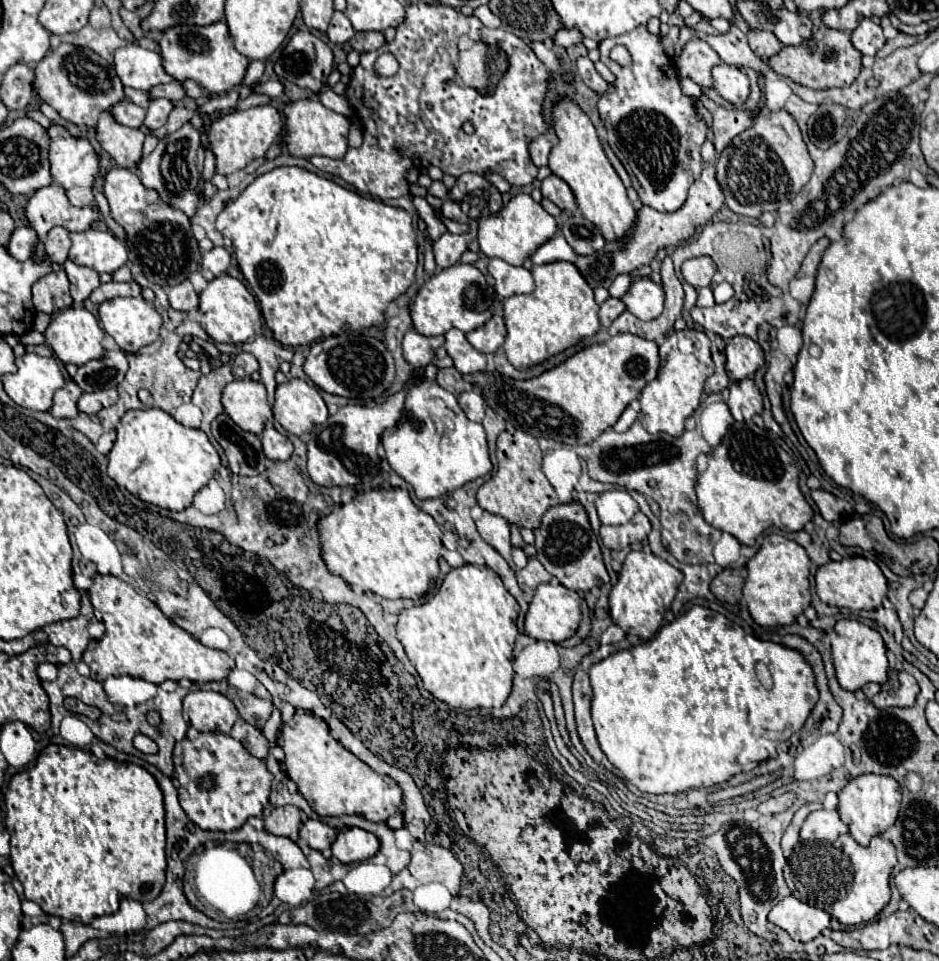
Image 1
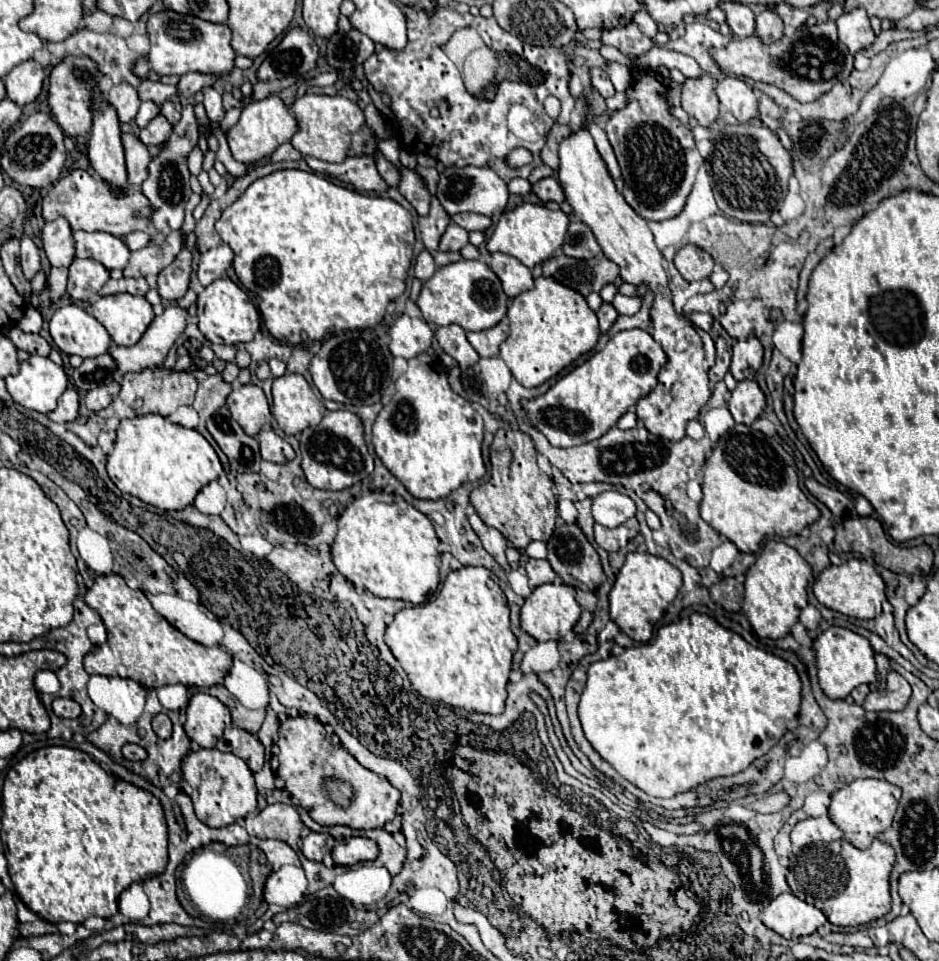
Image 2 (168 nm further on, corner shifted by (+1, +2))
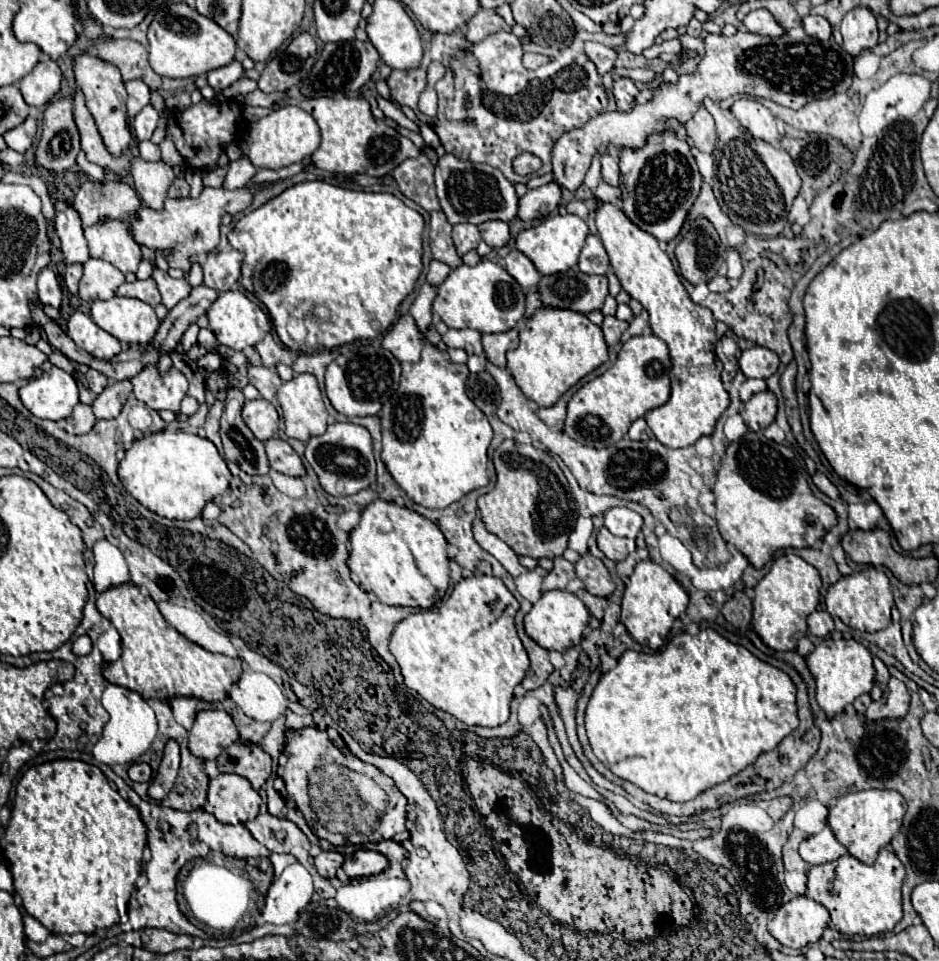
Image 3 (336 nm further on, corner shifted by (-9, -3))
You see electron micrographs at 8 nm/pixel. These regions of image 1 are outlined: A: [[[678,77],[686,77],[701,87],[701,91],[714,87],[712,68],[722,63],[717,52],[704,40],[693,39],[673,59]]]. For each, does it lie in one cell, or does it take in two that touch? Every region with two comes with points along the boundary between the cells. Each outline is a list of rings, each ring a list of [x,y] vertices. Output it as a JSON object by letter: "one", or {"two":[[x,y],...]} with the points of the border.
{"A":"one"}

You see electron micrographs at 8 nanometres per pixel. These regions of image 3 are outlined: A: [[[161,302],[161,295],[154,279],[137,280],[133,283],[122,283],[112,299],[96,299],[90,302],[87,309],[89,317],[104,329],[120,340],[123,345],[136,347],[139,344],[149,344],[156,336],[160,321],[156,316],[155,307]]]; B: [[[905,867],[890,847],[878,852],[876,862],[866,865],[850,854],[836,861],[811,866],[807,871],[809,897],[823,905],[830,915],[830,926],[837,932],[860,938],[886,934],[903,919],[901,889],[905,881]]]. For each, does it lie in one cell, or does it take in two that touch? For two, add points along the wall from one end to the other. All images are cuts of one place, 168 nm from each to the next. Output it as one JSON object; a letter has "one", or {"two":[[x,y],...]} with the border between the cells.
{"A":{"two":[[114,294],[139,298],[154,308]]},"B":"one"}

